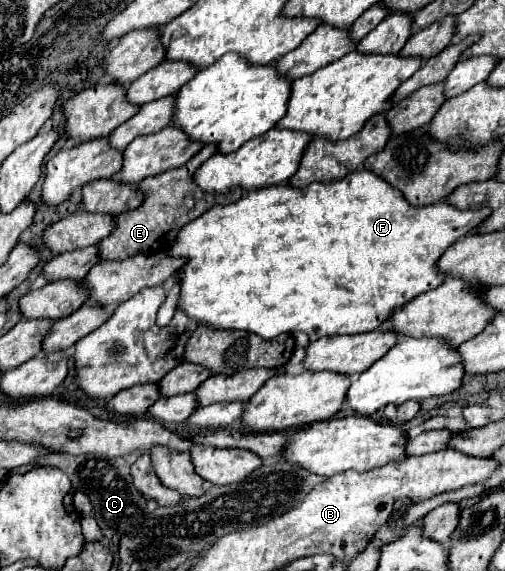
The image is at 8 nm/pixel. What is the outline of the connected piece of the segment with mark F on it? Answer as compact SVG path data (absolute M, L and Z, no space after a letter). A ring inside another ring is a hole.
M357 170L351 176L345 176L345 180L337 180L335 184L327 184L327 186L311 184L311 188L297 190L287 184L279 184L279 186L253 190L233 204L215 206L215 208L207 210L203 216L185 224L185 228L181 228L179 234L175 236L173 244L167 250L167 256L185 260L185 264L177 270L177 280L179 280L179 288L181 288L177 310L181 310L189 320L195 320L197 324L203 324L203 326L209 326L215 330L247 330L265 340L275 338L283 332L297 332L297 330L305 332L311 342L321 336L347 334L347 330L371 332L389 318L391 310L403 306L411 298L415 298L431 288L437 288L443 282L443 276L437 274L435 262L439 260L439 256L445 252L447 246L451 246L457 238L469 234L487 214L489 214L489 208L457 210L447 202L437 202L437 204L419 206L419 208L409 206L407 200L403 200L403 194L399 190L391 188L385 180L379 180L379 176L375 176L373 172L367 172L367 170Z

